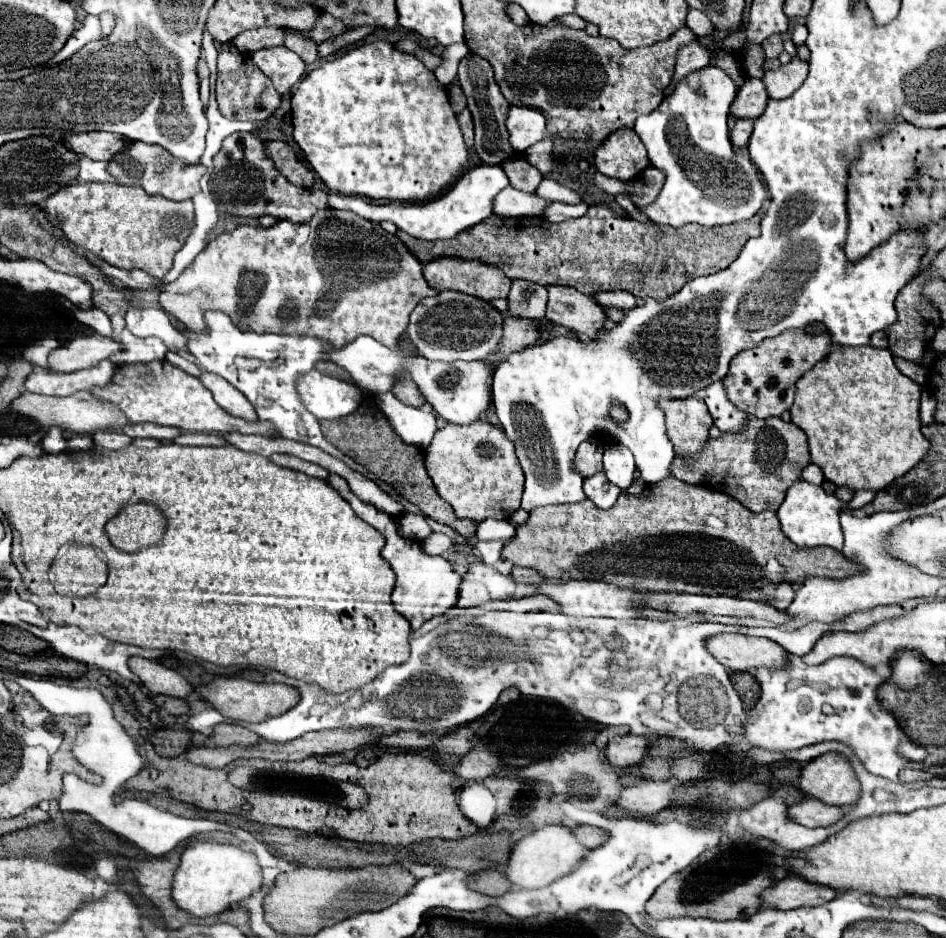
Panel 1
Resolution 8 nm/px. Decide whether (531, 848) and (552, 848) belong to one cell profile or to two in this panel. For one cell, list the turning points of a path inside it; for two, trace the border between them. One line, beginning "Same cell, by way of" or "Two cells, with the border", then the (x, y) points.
Same cell, by way of (541, 848)

